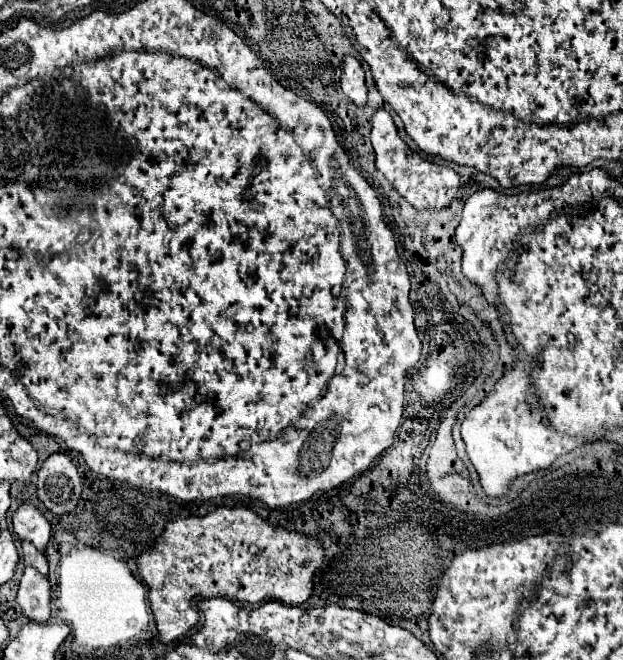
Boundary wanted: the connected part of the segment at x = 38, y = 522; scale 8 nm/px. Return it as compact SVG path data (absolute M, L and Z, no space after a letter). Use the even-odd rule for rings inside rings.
M22 504L16 510L12 526L20 540L30 540L38 550L46 550L50 538L50 522L32 504Z

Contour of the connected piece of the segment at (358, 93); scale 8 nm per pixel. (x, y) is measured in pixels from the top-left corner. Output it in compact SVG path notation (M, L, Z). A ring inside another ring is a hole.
M346 56L342 62L342 92L358 106L364 108L366 106L366 84L364 84L364 70L360 66L360 62L352 56Z

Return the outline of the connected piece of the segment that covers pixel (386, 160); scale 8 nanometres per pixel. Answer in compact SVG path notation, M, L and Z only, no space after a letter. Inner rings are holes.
M378 110L372 118L372 148L376 152L376 168L386 176L386 180L398 190L398 194L412 204L416 210L444 210L450 206L456 190L458 190L458 174L448 166L438 166L432 162L424 162L420 154L412 152L406 142L398 136L392 116L386 110Z

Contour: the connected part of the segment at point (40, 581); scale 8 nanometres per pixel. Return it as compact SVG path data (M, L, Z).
M26 568L20 586L16 604L20 606L22 614L38 624L46 624L50 618L50 582L48 578L40 576L34 568Z

